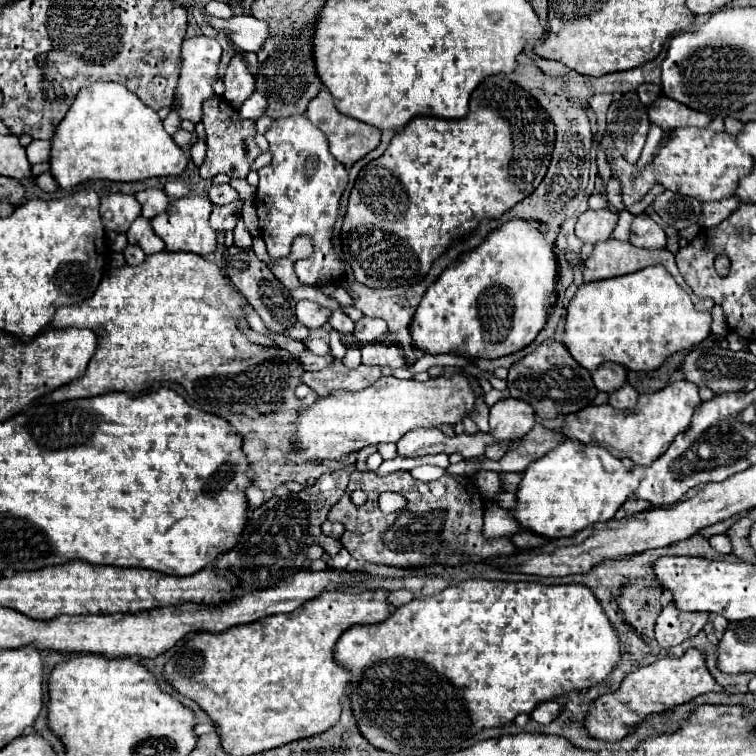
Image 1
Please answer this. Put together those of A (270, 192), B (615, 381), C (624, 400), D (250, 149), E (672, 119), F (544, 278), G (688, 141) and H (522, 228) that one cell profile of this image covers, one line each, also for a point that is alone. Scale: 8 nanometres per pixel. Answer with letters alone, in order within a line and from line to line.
A
B
C
D
E
F H
G

